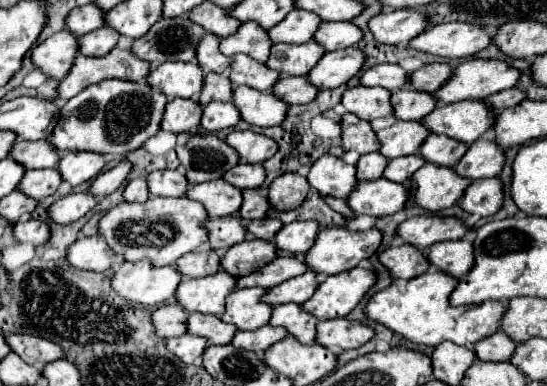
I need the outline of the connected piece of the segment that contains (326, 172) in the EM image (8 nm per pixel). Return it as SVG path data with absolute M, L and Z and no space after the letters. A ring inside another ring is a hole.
M326 154L312 164L308 172L308 182L322 196L334 196L346 200L358 182L356 166L350 166L342 158Z

